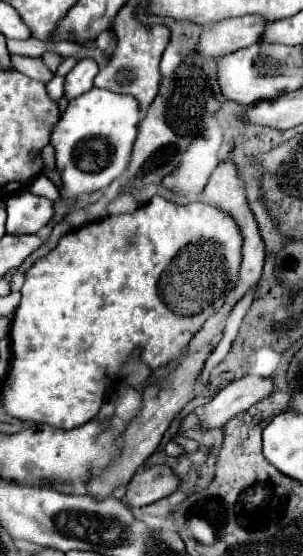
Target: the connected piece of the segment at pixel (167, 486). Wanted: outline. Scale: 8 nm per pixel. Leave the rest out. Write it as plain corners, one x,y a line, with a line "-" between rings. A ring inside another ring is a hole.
154,465
150,469
136,471
136,475
126,487
122,503
128,503
128,507
150,505
174,493
176,489
178,489
178,477
174,475
174,471
166,465

